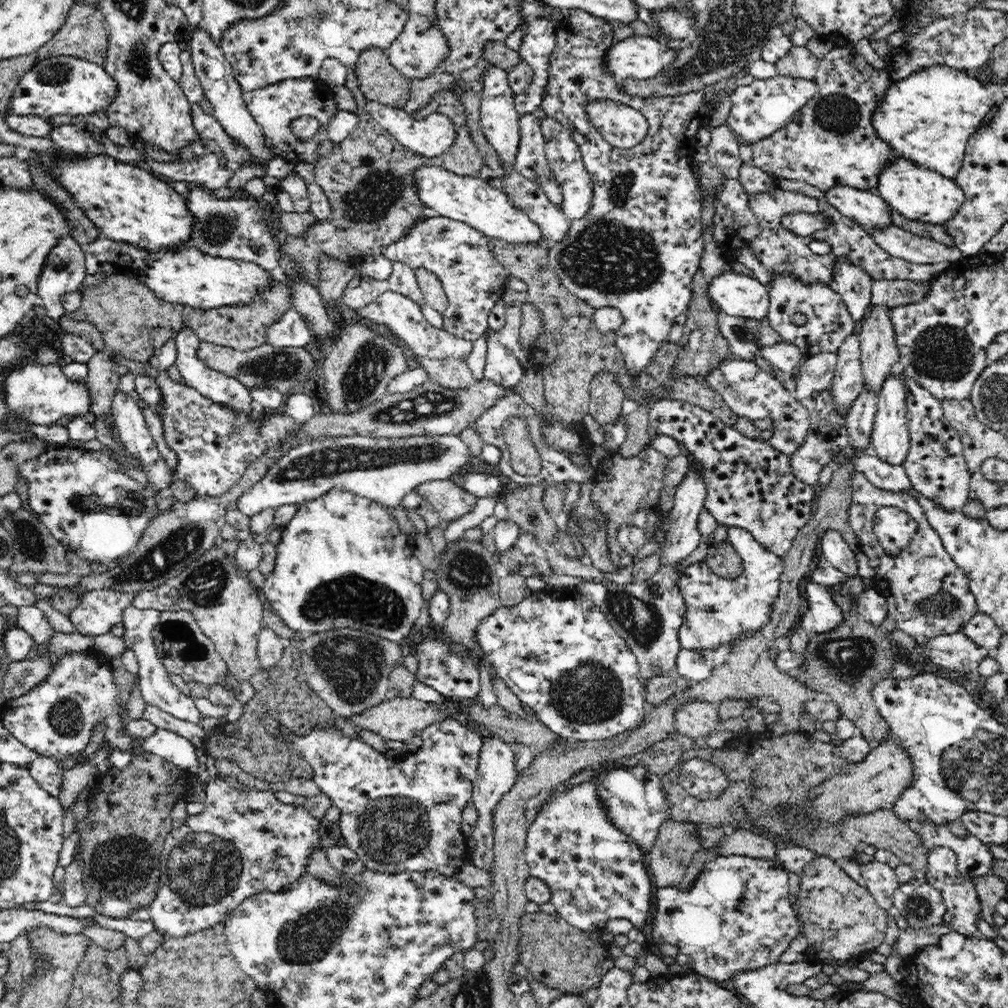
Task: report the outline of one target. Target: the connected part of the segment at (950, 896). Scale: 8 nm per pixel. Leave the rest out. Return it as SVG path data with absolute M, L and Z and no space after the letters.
M946 847L932 849L927 858L926 872L920 878L941 892L946 908L953 916L953 921L949 924L951 932L956 931L965 937L974 938L974 934L978 932L975 922L978 914L982 916L982 905L975 884L958 872L957 854Z

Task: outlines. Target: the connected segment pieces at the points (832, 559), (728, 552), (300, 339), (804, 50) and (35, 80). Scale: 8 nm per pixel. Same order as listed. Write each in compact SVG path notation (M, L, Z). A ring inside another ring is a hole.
M826 529L820 540L822 556L830 562L835 569L841 570L847 575L857 574L856 552L852 551L849 544L844 540L841 532L834 529Z
M732 538L720 544L709 544L705 561L714 574L722 578L735 579L742 574L742 559L738 556Z
M296 309L287 310L278 322L266 328L266 344L278 348L309 347L312 342L310 329L303 322Z
M792 46L784 58L774 62L778 75L814 81L819 59L805 46Z
M51 55L40 59L19 78L14 94L11 96L9 110L4 115L38 115L48 119L56 114L90 114L96 111L106 112L117 96L117 81L102 65L76 55Z

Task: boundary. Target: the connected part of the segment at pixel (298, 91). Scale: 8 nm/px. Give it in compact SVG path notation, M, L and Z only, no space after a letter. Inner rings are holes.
M308 75L307 78L300 78L300 80L284 78L282 82L276 82L270 86L244 93L242 98L250 114L262 127L267 140L272 142L272 145L276 145L276 149L284 153L287 160L316 163L316 160L320 158L318 146L322 140L327 139L328 121L334 118L334 115L339 111L331 89ZM300 117L312 117L320 123L312 138L300 139L292 134L292 122Z

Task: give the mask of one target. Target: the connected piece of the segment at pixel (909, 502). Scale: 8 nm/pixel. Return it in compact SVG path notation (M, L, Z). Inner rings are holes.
M861 474L852 475L851 504L847 520L856 533L861 550L869 558L875 572L875 589L887 600L888 612L898 629L918 641L919 650L926 650L930 640L962 630L976 612L978 605L965 571L954 562L942 539L930 526L919 502L904 492L882 490L870 485ZM882 506L898 506L905 510L919 526L911 543L895 557L880 549L878 537L872 531L872 519Z

